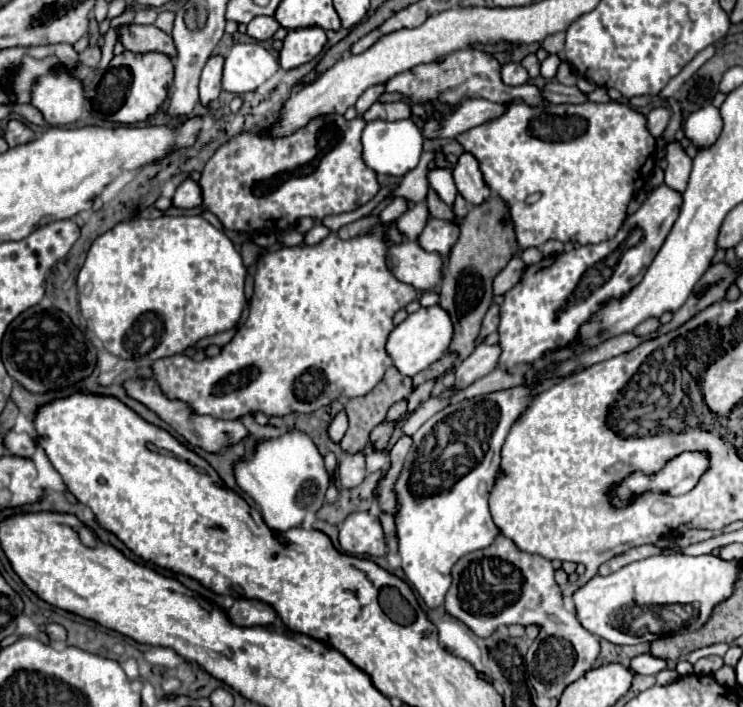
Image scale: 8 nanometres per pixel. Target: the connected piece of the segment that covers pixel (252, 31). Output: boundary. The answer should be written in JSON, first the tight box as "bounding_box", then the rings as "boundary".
{"bounding_box":[248,16,280,40],"boundary":[[[256,16],[248,24],[248,36],[252,36],[254,40],[270,40],[278,28],[280,24],[272,16]]]}

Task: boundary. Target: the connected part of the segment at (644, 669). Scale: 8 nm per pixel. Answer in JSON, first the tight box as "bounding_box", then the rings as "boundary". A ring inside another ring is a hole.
{"bounding_box":[630,653,659,675],"boundary":[[[646,653],[636,656],[634,660],[631,660],[630,667],[636,674],[655,675],[657,674],[657,662],[659,662],[659,658]],[[650,660],[652,660],[652,662],[650,662]]]}

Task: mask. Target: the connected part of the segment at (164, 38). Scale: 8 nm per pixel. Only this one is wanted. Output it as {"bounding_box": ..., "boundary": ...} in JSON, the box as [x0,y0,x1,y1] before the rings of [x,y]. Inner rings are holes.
{"bounding_box":[120,26,176,58],"boundary":[[[124,26],[120,30],[120,42],[126,50],[148,54],[148,52],[162,52],[170,58],[176,54],[176,46],[170,34],[162,32],[156,26]]]}

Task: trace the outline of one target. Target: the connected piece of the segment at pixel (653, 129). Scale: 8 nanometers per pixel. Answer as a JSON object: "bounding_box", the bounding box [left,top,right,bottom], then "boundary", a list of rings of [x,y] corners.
{"bounding_box":[648,108,670,138],"boundary":[[[654,108],[650,114],[648,114],[648,132],[654,136],[654,138],[660,138],[664,128],[668,126],[668,120],[670,120],[670,112],[666,108]]]}

